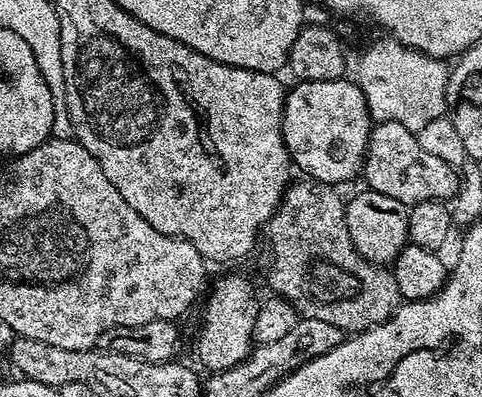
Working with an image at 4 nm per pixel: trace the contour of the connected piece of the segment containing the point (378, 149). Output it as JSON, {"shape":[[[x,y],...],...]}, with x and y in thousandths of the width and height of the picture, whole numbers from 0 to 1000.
{"shape":[[[788,307],[770,325],[759,375],[757,448],[766,476],[813,494],[813,504],[830,504],[846,524],[880,504],[915,509],[940,501],[954,471],[952,431],[880,383],[867,360],[865,335],[820,307]]]}

